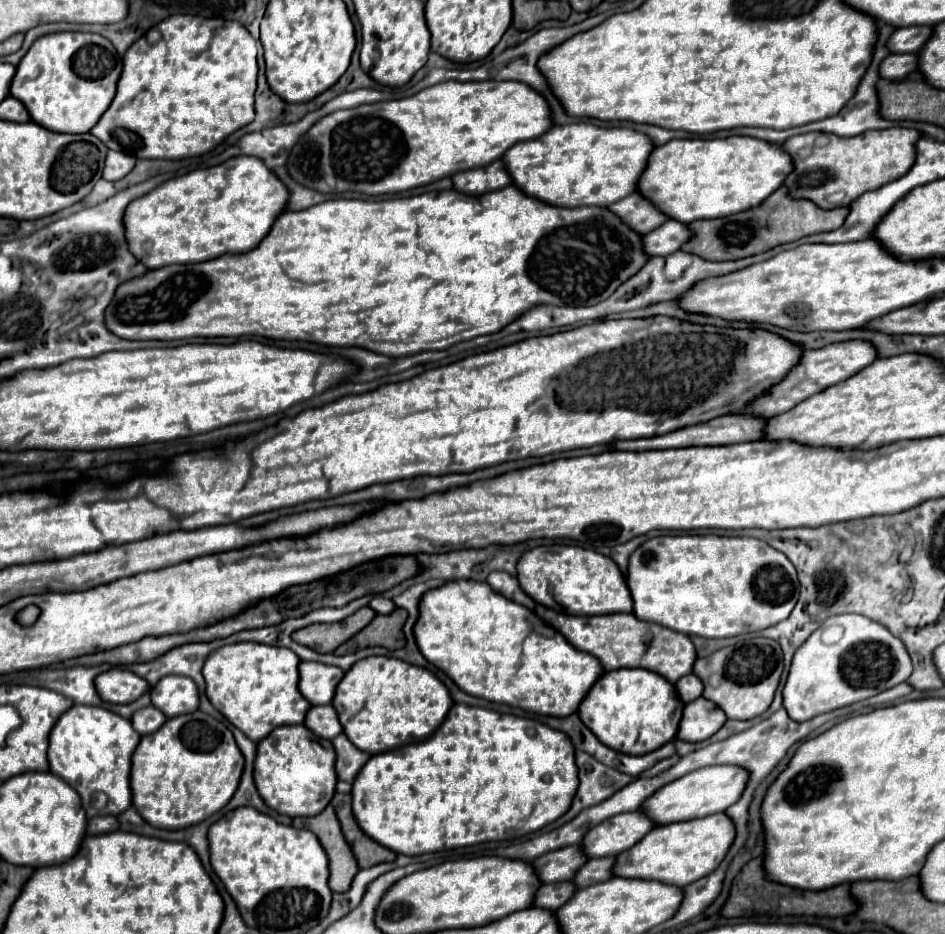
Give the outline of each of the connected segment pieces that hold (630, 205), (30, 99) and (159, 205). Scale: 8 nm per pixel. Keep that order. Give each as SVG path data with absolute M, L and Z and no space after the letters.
M631 193L629 197L613 203L609 209L639 233L649 233L669 219L665 213L653 207L651 201L641 193Z
M51 33L39 37L17 65L11 95L29 111L31 119L59 133L91 131L115 97L121 75L121 55L99 33Z
M231 157L225 163L209 169L197 169L171 179L141 199L133 201L123 217L129 249L147 269L159 269L173 263L201 263L219 255L235 255L255 249L269 233L275 219L287 209L289 203L287 185L265 167L257 157Z

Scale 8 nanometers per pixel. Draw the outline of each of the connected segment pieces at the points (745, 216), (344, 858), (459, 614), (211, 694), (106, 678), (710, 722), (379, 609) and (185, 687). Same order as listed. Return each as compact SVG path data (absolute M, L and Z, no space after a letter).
M785 185L779 187L773 195L769 195L761 205L729 215L719 219L701 219L689 223L693 237L689 243L683 245L683 251L695 253L709 261L733 261L751 257L757 253L763 253L767 249L773 249L783 243L797 241L805 235L823 233L823 231L835 231L839 229L849 215L849 207L837 207L837 209L821 209L813 205L813 201L801 201L791 199L789 193L785 193Z
M327 805L323 809L323 813L309 817L307 829L317 835L317 839L321 841L321 845L329 857L331 891L345 893L345 889L349 889L353 877L357 875L359 867L357 867L357 859L355 859L353 851L349 849L349 845L341 833L341 825L335 815L335 809L331 805Z
M447 581L447 583L443 583L437 589L429 589L421 597L421 601L419 601L419 617L417 617L417 623L413 627L413 633L415 633L415 641L417 641L417 647L423 653L423 657L429 663L433 663L435 667L439 667L441 671L445 671L465 693L475 695L475 697L483 697L483 699L489 699L489 701L497 701L497 703L507 703L507 705L513 705L513 707L521 707L525 711L533 711L533 713L539 713L539 715L565 717L565 715L577 711L577 705L581 703L581 699L587 695L587 691L591 689L591 685L603 673L601 663L593 655L583 653L583 651L575 649L573 645L569 645L565 641L565 637L561 637L561 633L557 633L555 629L551 629L549 625L545 625L533 611L525 609L523 605L517 605L515 601L509 601L507 597L501 597L501 593L493 593L493 589L489 589L489 585L485 581L481 581L481 583L479 581Z
M263 643L225 645L205 661L203 677L207 683L207 697L237 729L241 729L251 741L259 743L275 727L299 725L305 721L305 713L311 705L297 689L299 663L301 659L285 647Z
M113 667L95 679L99 697L107 703L133 703L149 691L149 683L141 681L133 671Z
M699 697L685 705L677 737L691 743L705 741L713 733L717 733L725 721L727 721L725 713L721 713L721 709L715 703Z
M373 597L371 603L369 603L369 607L371 607L375 613L383 613L383 615L387 615L387 613L391 613L391 611L395 609L393 601L391 601L391 599L385 599L385 597Z
M169 675L151 689L151 701L165 717L179 717L199 709L199 691L189 677Z

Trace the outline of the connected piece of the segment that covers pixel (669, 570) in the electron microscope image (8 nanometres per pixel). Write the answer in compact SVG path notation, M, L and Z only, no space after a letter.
M661 535L647 539L629 559L627 585L637 619L707 639L763 631L785 621L799 595L791 561L753 537Z

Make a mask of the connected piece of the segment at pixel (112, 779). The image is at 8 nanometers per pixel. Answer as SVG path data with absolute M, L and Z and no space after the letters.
M73 705L55 723L49 737L49 765L51 773L65 779L81 797L83 805L89 803L95 791L103 791L109 801L101 815L121 815L131 807L131 755L139 745L139 733L131 721L105 709L89 705Z

